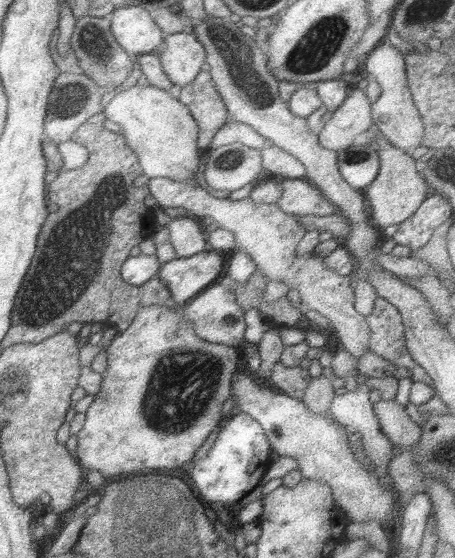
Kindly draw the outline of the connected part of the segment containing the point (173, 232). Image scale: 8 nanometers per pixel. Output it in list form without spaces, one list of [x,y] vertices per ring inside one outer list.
[[[176,219],[166,225],[168,241],[174,247],[178,259],[204,253],[208,249],[208,235],[204,227],[192,219]]]

